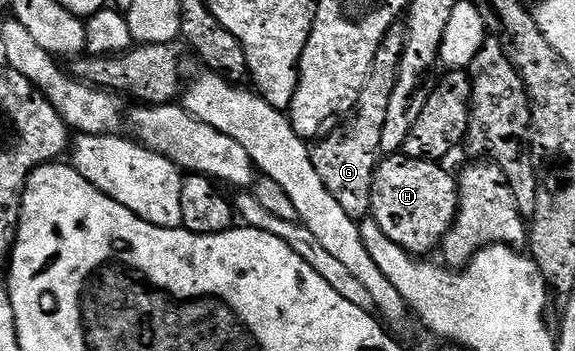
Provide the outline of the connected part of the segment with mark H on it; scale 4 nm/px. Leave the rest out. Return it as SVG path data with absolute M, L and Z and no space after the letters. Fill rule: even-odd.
M399 153L385 156L374 168L369 218L374 219L376 225L380 225L382 232L391 241L415 257L429 256L426 255L429 251L437 252L442 240L450 232L454 218L458 216L458 180L442 167L445 166L441 162L429 163L426 159L408 159Z

